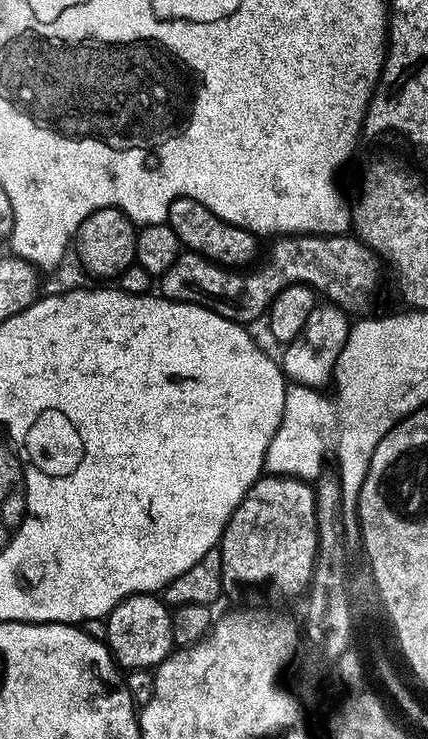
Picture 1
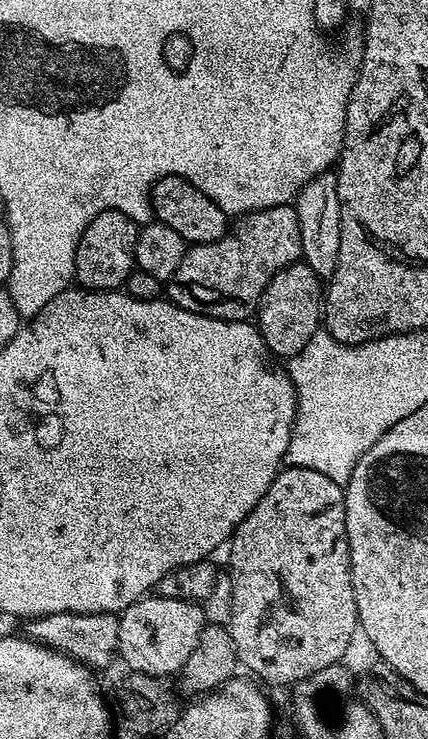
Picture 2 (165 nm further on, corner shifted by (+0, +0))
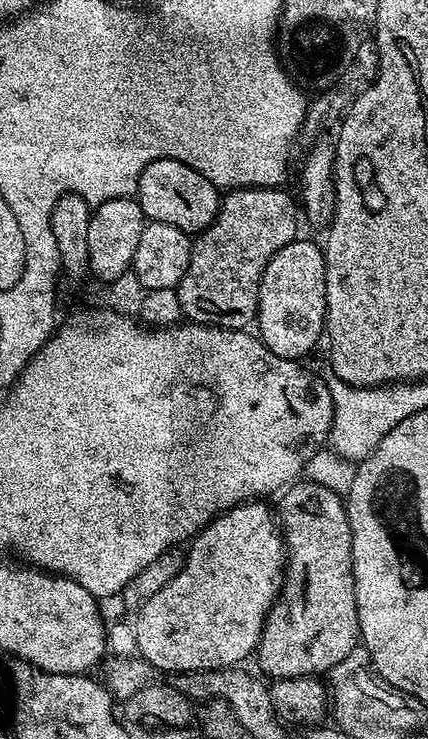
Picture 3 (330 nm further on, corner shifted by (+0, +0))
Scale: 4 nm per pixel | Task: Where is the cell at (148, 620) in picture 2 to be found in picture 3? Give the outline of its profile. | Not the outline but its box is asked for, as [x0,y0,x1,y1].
[135,502,286,674]

